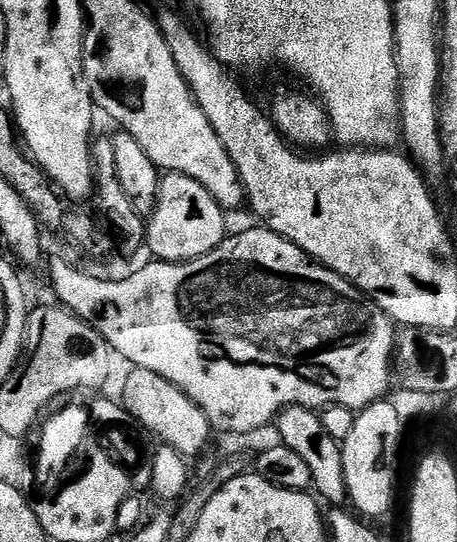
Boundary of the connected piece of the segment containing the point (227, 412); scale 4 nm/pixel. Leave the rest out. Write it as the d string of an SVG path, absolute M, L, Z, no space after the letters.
M254 225L251 231L242 231L239 235L231 234L212 253L204 253L204 257L196 257L183 263L164 263L150 261L147 267L126 275L123 279L101 279L98 275L89 275L86 271L77 271L70 267L66 259L54 259L50 263L50 287L59 304L72 312L100 333L115 356L130 362L131 368L148 369L148 373L160 373L164 381L172 381L187 397L206 414L211 428L215 432L227 431L231 437L244 435L249 431L269 427L277 420L278 414L285 407L308 407L325 409L344 405L361 409L369 407L387 398L386 390L392 387L392 360L394 358L394 340L396 324L393 319L383 313L368 296L353 287L344 277L335 271L328 270L305 255L295 243L290 243L274 231L262 225Z

